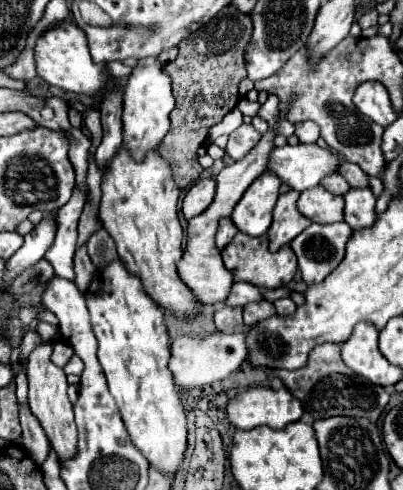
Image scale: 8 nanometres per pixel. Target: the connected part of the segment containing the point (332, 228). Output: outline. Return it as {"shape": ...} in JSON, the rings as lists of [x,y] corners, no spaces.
{"shape":[[[344,221],[334,225],[312,223],[294,239],[294,243],[290,243],[306,283],[318,283],[332,271],[332,267],[338,267],[350,233],[352,229]]]}

